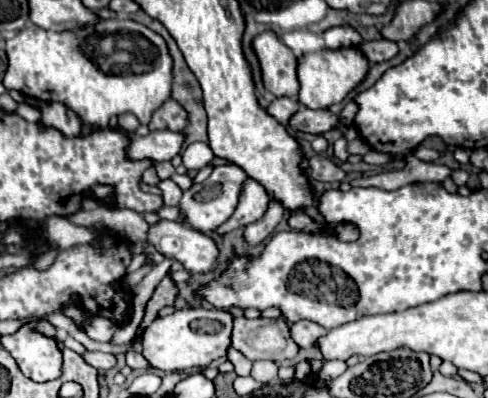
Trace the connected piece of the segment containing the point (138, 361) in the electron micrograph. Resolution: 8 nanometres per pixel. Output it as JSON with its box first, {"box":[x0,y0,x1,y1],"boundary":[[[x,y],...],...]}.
{"box":[125,352,153,370],"boundary":[[[129,352],[129,354],[125,354],[125,360],[127,360],[127,366],[131,366],[133,370],[147,370],[147,368],[153,368],[153,366],[145,360],[145,356],[139,354],[139,352]]]}

